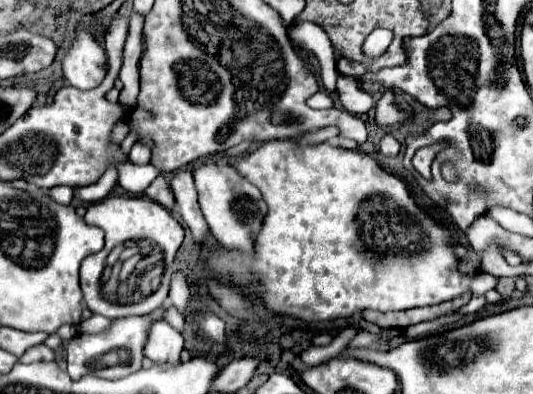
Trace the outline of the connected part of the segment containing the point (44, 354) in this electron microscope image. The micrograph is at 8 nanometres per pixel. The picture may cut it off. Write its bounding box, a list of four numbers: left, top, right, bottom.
[20,344,54,362]

